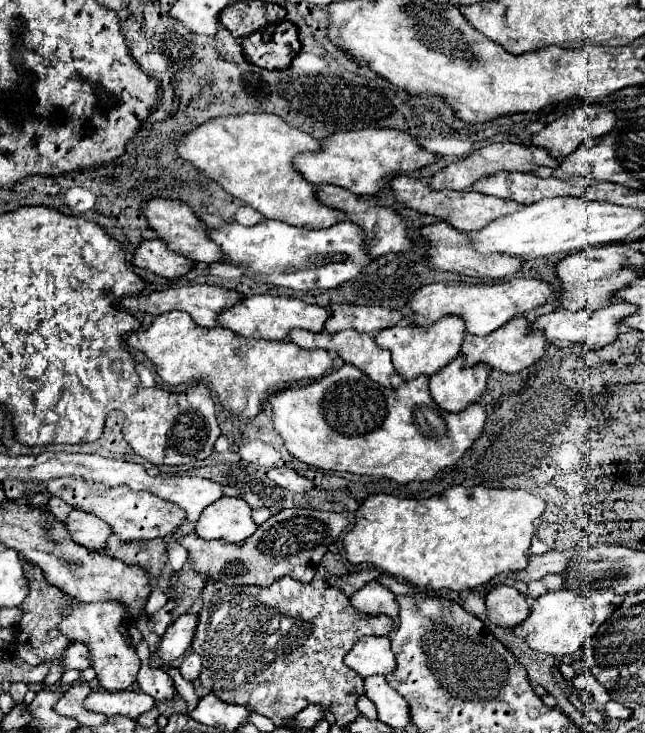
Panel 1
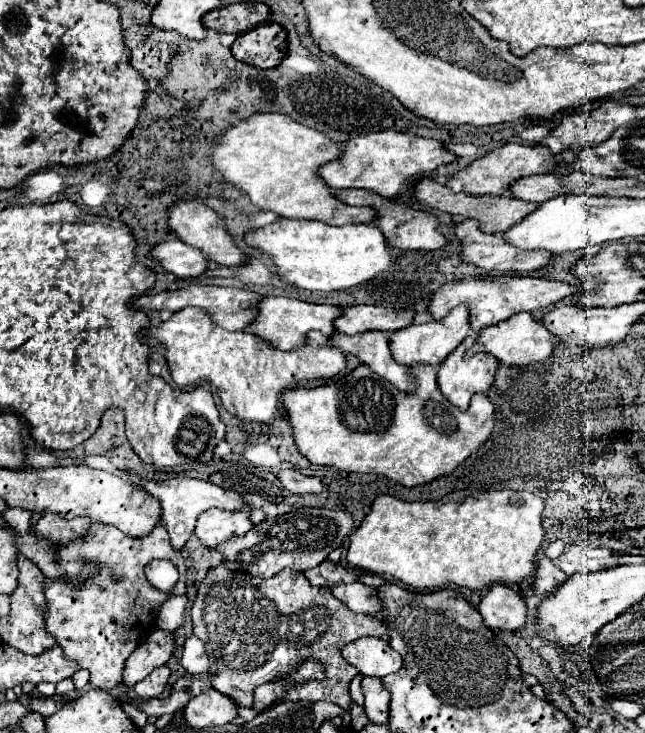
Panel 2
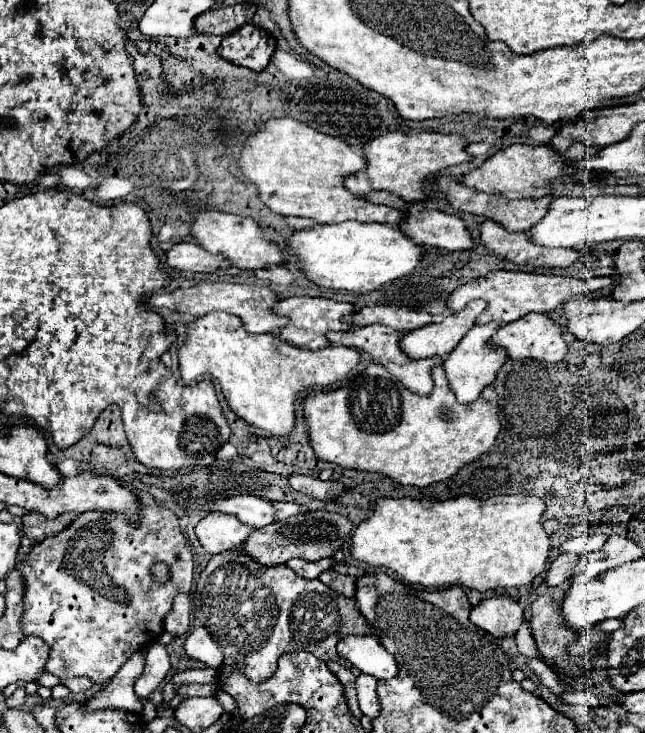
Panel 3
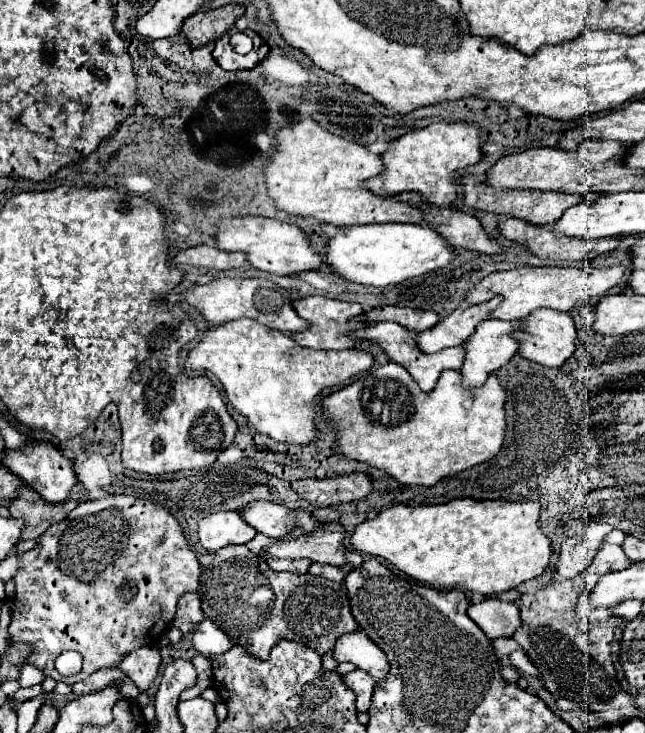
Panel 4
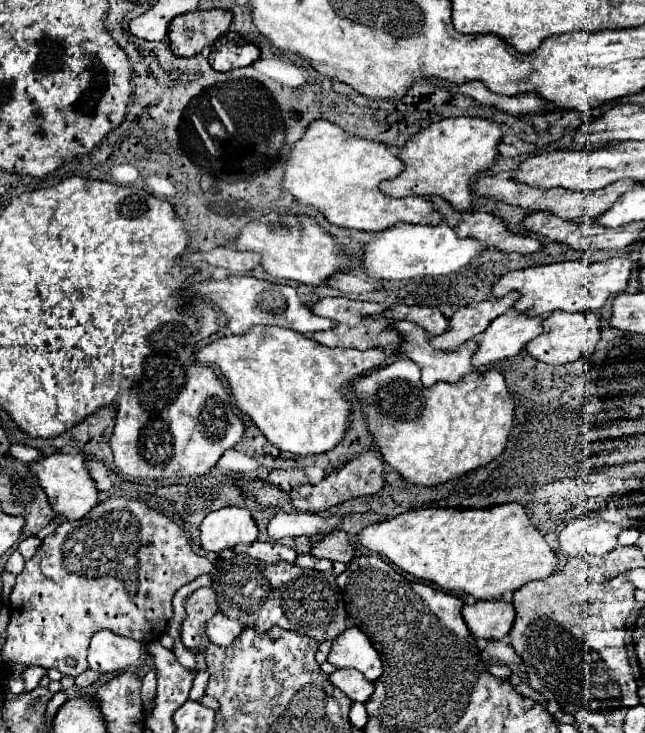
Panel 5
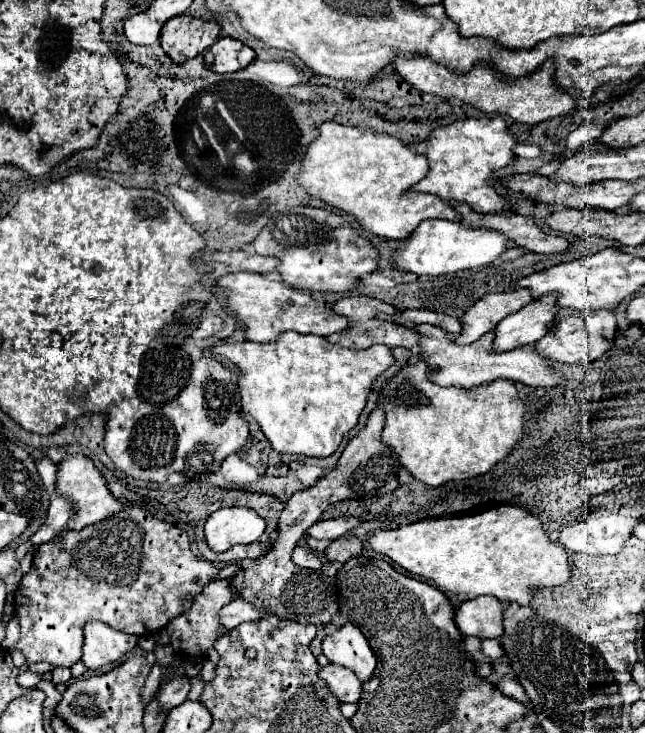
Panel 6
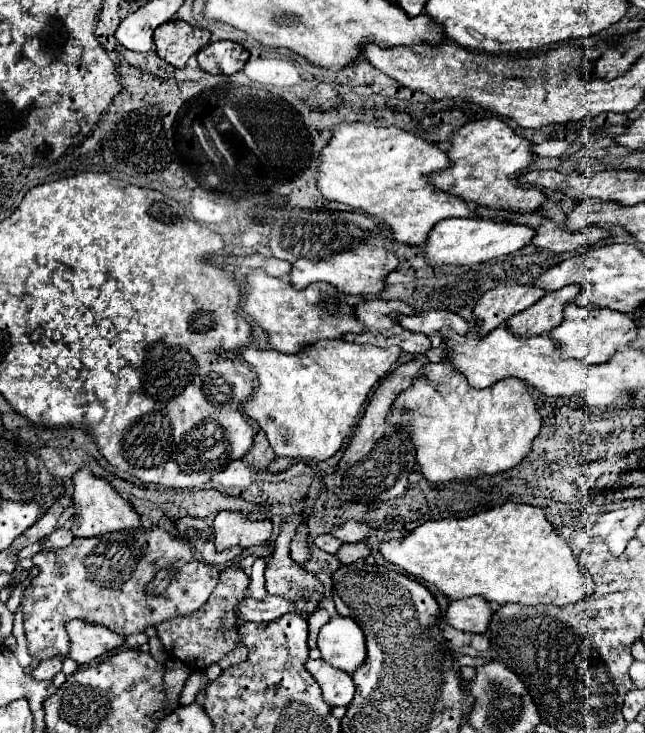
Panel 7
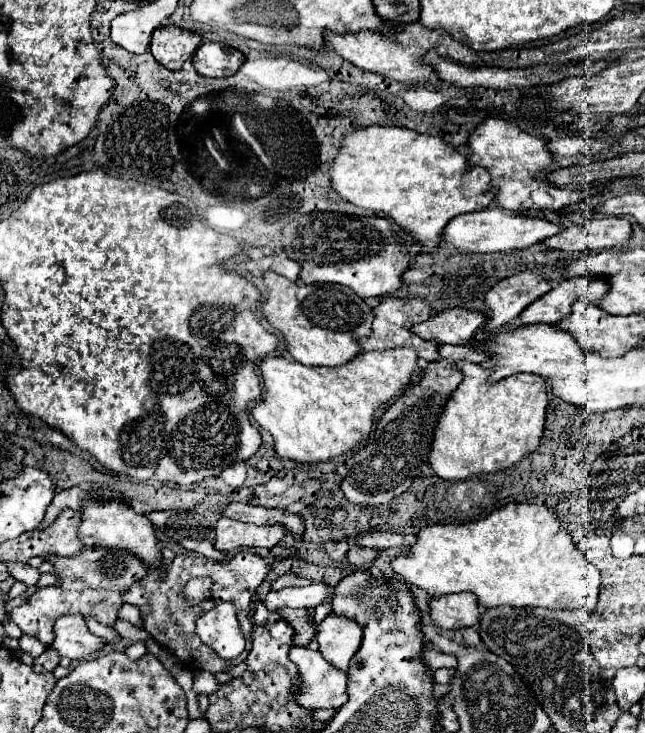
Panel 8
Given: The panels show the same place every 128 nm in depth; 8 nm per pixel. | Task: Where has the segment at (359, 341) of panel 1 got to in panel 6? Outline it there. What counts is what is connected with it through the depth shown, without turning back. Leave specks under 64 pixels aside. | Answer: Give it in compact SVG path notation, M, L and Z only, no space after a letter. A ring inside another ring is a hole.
M418 324L414 330L420 334L420 344L418 344L418 354L422 360L428 364L428 380L432 380L438 386L458 386L458 388L476 388L480 384L490 384L492 380L506 378L512 382L522 382L526 386L536 386L536 388L548 388L560 384L560 376L550 370L550 362L542 358L534 346L520 346L510 352L496 354L492 352L492 342L494 342L494 332L488 332L488 336L480 336L480 340L468 344L468 346L458 346L454 344L448 334L436 326L430 324Z

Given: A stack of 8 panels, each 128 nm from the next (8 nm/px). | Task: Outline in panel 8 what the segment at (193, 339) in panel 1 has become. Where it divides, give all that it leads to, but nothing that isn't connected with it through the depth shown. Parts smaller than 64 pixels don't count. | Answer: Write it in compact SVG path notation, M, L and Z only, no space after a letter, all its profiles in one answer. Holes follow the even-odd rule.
M392 348L392 350L372 350L360 352L348 364L340 368L308 368L296 360L284 356L266 356L258 368L264 380L264 396L250 410L254 420L272 434L274 450L280 458L290 458L294 462L322 462L336 458L352 448L358 448L368 434L372 432L376 416L382 412L386 402L396 398L412 380L420 378L418 356L410 348Z

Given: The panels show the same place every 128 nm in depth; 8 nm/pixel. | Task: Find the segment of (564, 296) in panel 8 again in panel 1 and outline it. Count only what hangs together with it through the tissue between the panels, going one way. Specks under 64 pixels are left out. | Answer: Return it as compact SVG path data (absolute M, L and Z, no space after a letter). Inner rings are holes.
M460 354L430 376L430 394L442 410L462 412L484 392L488 374L490 368L486 364L464 366L464 356Z

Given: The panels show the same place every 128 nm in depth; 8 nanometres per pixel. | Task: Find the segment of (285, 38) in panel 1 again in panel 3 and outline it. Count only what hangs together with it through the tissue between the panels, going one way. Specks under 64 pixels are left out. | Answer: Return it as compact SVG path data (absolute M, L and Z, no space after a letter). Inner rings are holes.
M246 24L226 36L218 48L226 60L250 70L264 70L276 50L276 38L256 24Z

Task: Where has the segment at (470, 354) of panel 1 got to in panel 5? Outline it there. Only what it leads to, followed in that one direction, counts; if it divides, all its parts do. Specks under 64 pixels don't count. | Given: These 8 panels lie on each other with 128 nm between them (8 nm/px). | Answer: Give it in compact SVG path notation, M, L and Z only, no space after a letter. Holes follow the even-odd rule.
M564 310L550 312L550 316L544 318L544 322L542 322L542 328L544 328L542 334L526 344L526 352L544 364L558 366L558 364L574 362L580 356L592 354L594 344L600 340L598 324L600 324L600 320L592 312L576 312L576 314L564 312Z

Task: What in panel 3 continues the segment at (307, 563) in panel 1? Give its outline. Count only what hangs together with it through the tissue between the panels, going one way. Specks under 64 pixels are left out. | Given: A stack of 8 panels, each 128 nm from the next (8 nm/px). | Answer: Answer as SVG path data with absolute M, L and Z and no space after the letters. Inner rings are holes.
M314 510L290 516L286 520L278 520L268 524L266 528L254 530L248 540L242 544L242 552L248 554L254 562L262 566L280 566L286 564L290 558L300 558L306 562L318 562L322 558L334 556L338 548L342 548L344 540L350 536L354 524L350 518L328 512L328 510Z

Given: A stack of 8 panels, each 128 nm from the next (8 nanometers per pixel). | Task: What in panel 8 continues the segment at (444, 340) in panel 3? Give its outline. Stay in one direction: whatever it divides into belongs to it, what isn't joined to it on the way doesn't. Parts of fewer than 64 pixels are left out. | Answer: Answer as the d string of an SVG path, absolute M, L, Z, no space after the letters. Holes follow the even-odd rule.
M520 272L516 276L504 278L494 284L484 302L488 304L488 330L496 330L510 322L512 318L520 316L520 312L530 306L534 300L544 296L550 290L550 284L532 272Z

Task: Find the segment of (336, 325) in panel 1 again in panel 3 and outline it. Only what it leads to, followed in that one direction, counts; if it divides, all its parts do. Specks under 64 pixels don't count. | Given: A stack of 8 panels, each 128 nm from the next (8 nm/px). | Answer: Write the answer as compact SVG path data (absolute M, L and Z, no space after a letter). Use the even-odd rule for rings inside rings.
M372 306L372 308L360 308L350 316L350 322L354 326L368 326L368 324L384 324L398 332L410 332L416 328L422 328L432 322L432 316L428 312L416 312L408 310L404 306Z

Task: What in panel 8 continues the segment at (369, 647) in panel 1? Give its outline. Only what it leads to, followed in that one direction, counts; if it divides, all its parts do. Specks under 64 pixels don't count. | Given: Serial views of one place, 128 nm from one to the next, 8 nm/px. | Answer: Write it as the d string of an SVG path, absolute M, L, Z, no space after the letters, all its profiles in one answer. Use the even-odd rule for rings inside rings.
M328 614L316 632L320 654L338 670L348 670L352 656L358 650L363 638L361 627L350 618Z

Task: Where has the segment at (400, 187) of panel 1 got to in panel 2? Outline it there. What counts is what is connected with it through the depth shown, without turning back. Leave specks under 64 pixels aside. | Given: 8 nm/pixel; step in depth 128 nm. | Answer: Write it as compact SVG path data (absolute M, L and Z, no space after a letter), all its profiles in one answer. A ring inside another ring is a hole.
M420 178L416 182L416 186L412 188L412 196L422 204L422 206L430 206L436 208L440 212L448 212L448 214L460 214L464 218L474 218L480 222L482 232L504 232L508 230L512 224L516 224L518 220L522 220L524 216L528 216L530 212L534 212L538 208L536 202L524 202L512 196L492 196L492 194L484 194L484 196L472 196L472 194L456 194L450 188L446 188L444 184L436 184L430 178Z

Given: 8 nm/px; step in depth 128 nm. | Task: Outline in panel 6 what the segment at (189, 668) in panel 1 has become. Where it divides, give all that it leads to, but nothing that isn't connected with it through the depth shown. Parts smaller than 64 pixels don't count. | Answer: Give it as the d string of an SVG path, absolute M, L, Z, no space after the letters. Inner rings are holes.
M232 600L220 610L220 624L226 630L234 630L244 622L256 622L262 618L262 610L256 610L246 600Z

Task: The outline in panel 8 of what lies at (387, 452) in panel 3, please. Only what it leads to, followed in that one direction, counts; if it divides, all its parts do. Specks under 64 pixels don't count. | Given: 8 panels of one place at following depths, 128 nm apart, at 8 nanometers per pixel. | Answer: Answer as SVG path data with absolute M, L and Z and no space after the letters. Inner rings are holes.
M456 362L464 380L448 398L436 432L428 464L442 480L466 480L472 474L488 474L506 470L524 454L538 448L546 420L546 380L534 374L514 374L490 384L490 370L472 362Z

